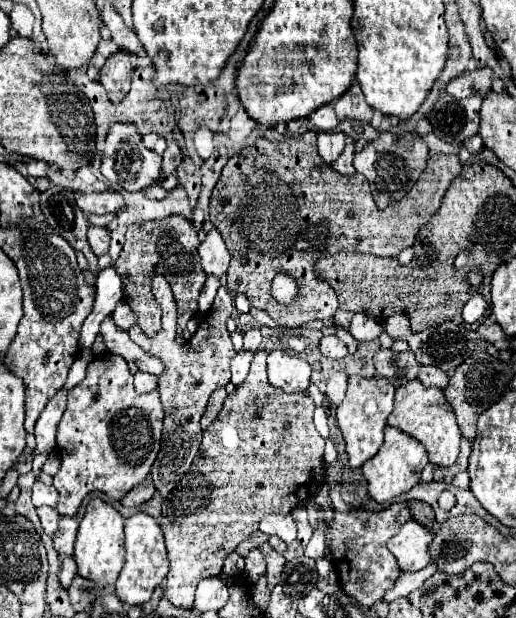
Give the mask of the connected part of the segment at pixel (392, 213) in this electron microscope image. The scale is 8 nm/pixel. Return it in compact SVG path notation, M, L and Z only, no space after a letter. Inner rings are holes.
M307 131L299 137L285 141L257 139L255 145L247 147L239 155L231 157L223 167L223 175L211 195L211 223L221 233L229 253L231 265L227 271L227 289L243 293L255 309L267 311L283 327L301 327L303 323L333 317L339 307L335 293L327 281L319 281L313 273L313 261L319 255L335 255L339 251L363 251L377 257L397 257L401 249L411 247L417 231L435 215L449 183L461 173L457 155L437 153L429 159L427 169L415 183L415 187L393 207L379 211L367 187L363 175L345 177L339 175L331 165L325 165L317 153L315 131ZM277 273L287 273L297 279L299 293L291 305L279 305L271 297L271 281Z

